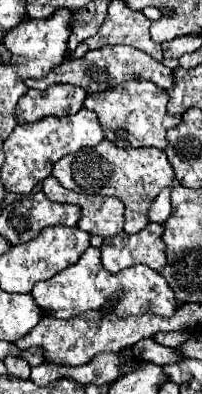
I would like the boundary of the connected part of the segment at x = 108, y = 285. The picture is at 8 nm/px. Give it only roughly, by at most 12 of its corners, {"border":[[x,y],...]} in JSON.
{"border":[[100,249],[36,283],[44,315],[70,319],[108,301],[116,317],[172,317],[178,301],[160,273],[112,275]]}

